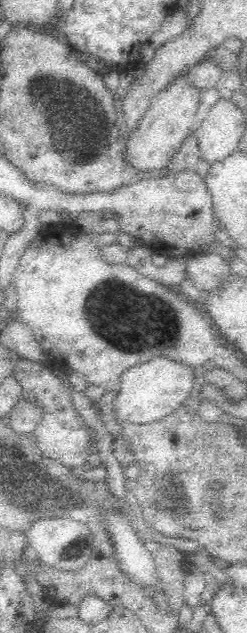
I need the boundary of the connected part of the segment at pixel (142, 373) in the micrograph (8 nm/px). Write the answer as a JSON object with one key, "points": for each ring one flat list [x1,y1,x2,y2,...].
{"points":[[165,355,153,357,151,361,125,371,121,381,123,381,123,389,119,393,115,409,121,413,123,418,140,424,151,423,171,415,179,407,184,407,193,389,197,389,195,367,181,363,177,359,165,357]]}

